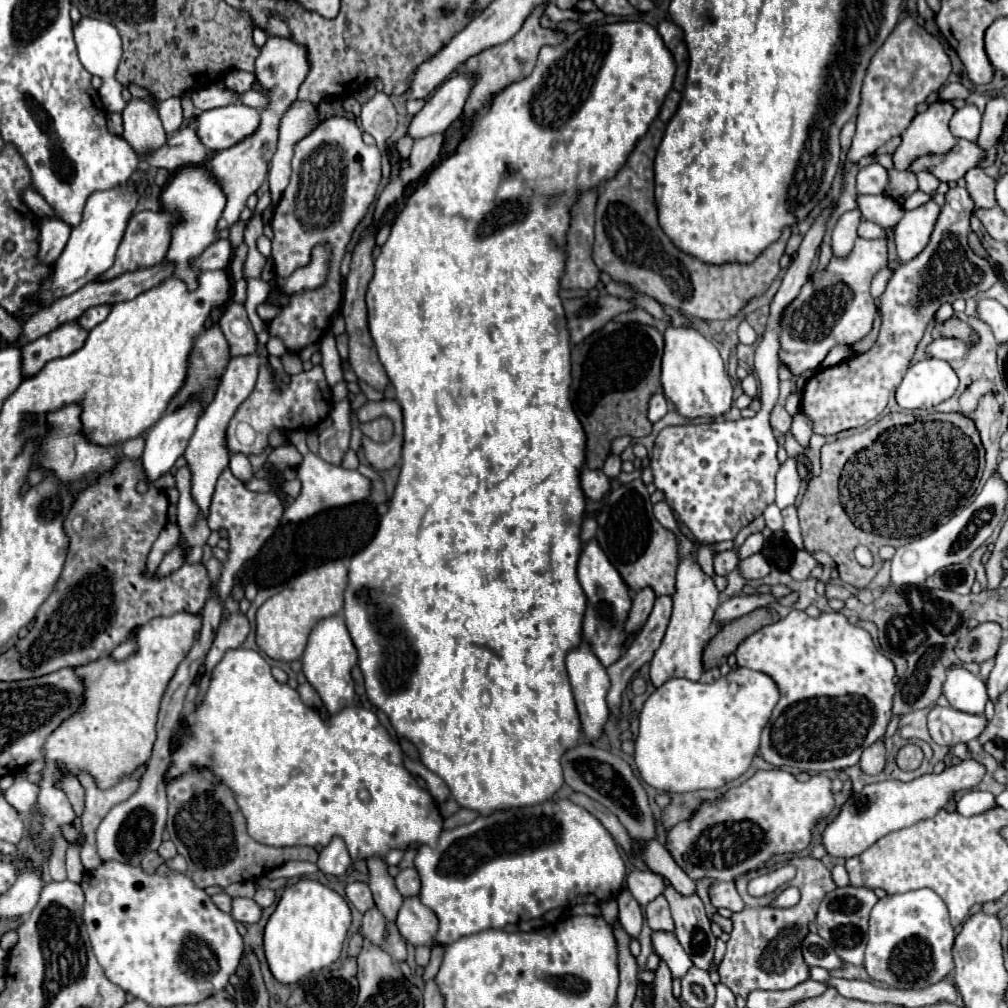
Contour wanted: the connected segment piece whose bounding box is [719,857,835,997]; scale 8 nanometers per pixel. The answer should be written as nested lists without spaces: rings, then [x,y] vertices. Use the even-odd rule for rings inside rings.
[[[793,857],[791,865],[797,867],[797,875],[793,881],[781,885],[781,891],[789,885],[799,885],[801,901],[789,909],[773,909],[769,907],[771,899],[779,895],[779,891],[753,899],[747,893],[749,877],[741,877],[737,881],[737,891],[741,899],[745,899],[745,911],[733,913],[733,931],[727,941],[727,951],[723,961],[719,963],[721,983],[727,985],[735,995],[747,997],[753,989],[791,989],[805,979],[809,979],[809,967],[801,955],[803,935],[809,933],[807,923],[811,923],[817,915],[817,905],[821,899],[835,889],[831,879],[831,871],[819,861],[809,857]]]

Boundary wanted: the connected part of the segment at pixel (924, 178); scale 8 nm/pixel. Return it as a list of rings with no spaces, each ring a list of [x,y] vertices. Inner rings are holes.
[[[921,171],[917,177],[919,177],[919,189],[923,193],[931,193],[931,191],[935,191],[939,187],[939,181],[929,171]]]

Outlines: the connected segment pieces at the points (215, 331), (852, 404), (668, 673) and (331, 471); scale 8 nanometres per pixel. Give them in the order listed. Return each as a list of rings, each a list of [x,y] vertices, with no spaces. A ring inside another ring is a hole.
[[[215,325],[203,331],[193,345],[193,351],[189,357],[187,381],[179,391],[179,395],[173,399],[171,411],[179,407],[179,403],[183,403],[187,395],[193,395],[195,391],[199,391],[199,387],[207,387],[207,403],[209,403],[215,395],[215,389],[219,385],[217,379],[221,377],[227,361],[229,361],[229,343],[223,337],[221,329]]]
[[[949,189],[931,241],[915,259],[899,265],[883,297],[879,299],[883,323],[875,345],[863,355],[855,355],[829,369],[821,369],[807,381],[803,389],[801,411],[813,419],[815,433],[835,435],[839,431],[861,427],[875,419],[885,409],[889,395],[901,383],[913,351],[937,309],[947,301],[953,303],[961,297],[975,297],[977,293],[987,291],[997,281],[1001,281],[999,271],[991,267],[987,259],[975,255],[967,245],[967,235],[971,231],[971,213],[973,203],[967,195],[967,189]]]
[[[659,501],[653,505],[655,519],[677,533],[679,537],[679,549],[681,549],[681,565],[677,569],[677,591],[673,595],[673,613],[669,627],[665,631],[665,637],[661,641],[661,647],[655,651],[655,657],[651,659],[651,683],[655,687],[661,687],[671,677],[685,677],[691,681],[699,681],[703,673],[703,649],[711,641],[711,623],[715,609],[719,607],[719,591],[711,577],[707,577],[699,563],[697,563],[697,549],[695,545],[679,533],[679,527],[675,523],[675,517],[671,513],[671,507],[665,501]]]
[[[289,431],[287,437],[299,449],[299,453],[305,457],[305,463],[301,461],[301,465],[297,467],[297,477],[303,483],[301,493],[299,493],[299,497],[291,505],[287,505],[287,509],[283,511],[281,523],[305,521],[305,519],[317,515],[319,511],[333,509],[333,507],[345,507],[345,505],[359,503],[365,497],[369,497],[369,493],[371,493],[371,481],[365,475],[361,475],[359,471],[349,471],[349,469],[339,467],[339,465],[325,463],[319,455],[313,455],[311,451],[307,451],[307,447],[305,447],[307,433],[305,431]]]

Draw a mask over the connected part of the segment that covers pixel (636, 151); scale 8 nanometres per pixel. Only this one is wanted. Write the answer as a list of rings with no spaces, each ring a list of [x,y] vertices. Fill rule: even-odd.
[[[655,119],[627,157],[627,163],[623,165],[627,169],[619,169],[615,177],[603,183],[603,193],[599,195],[595,211],[593,261],[599,271],[609,273],[615,281],[631,283],[663,305],[681,309],[699,319],[729,319],[737,315],[751,297],[761,295],[773,283],[779,273],[779,259],[785,251],[791,229],[783,229],[781,237],[771,243],[753,263],[709,265],[677,249],[659,227],[653,195],[653,161],[663,133],[665,123]]]

